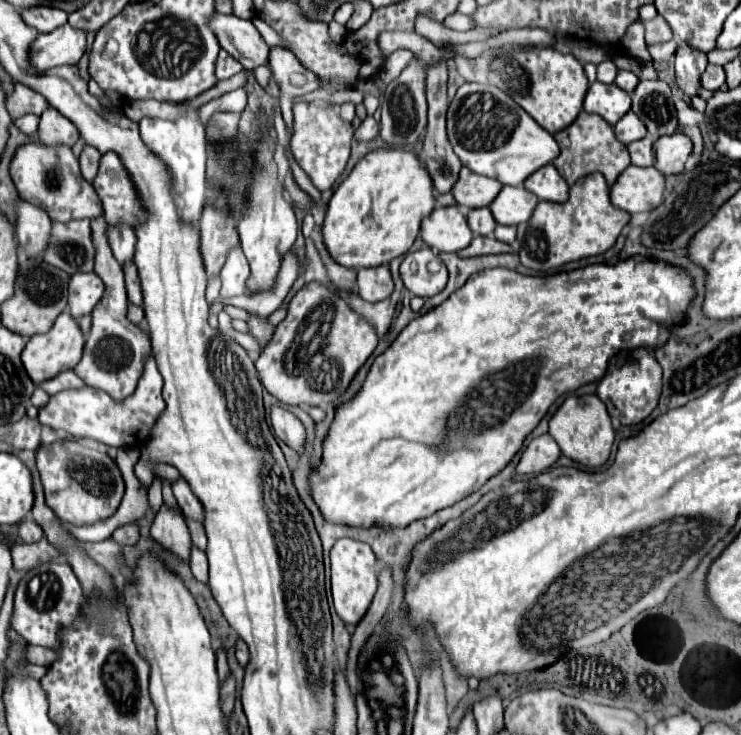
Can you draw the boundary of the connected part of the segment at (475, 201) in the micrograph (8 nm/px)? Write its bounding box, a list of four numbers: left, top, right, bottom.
[451,168,503,208]

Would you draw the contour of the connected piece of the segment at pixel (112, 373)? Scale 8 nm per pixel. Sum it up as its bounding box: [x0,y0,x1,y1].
[75,216,151,400]

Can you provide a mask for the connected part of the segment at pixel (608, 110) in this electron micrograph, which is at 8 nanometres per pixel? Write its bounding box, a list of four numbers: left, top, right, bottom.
[583,82,631,126]

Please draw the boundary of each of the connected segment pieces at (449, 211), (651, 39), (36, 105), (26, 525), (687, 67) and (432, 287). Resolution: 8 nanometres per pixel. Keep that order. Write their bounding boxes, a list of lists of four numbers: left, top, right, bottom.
[[421,204,473,252],[643,16,673,44],[5,82,49,120],[19,514,43,542],[675,44,707,98],[401,248,449,298]]

